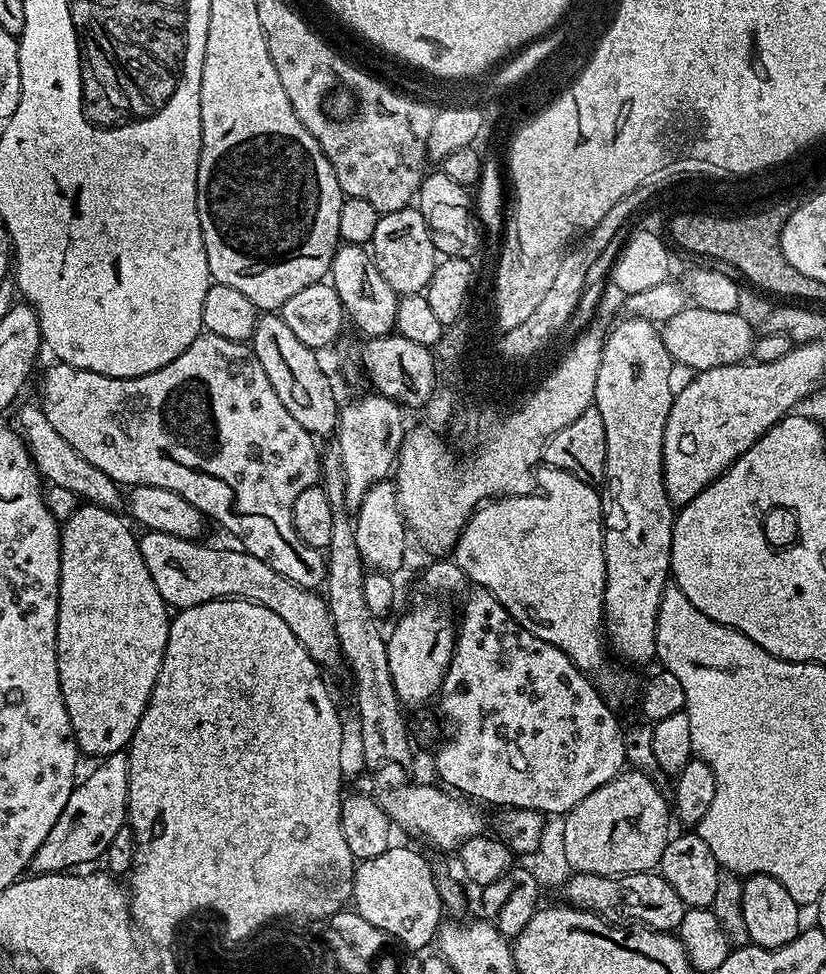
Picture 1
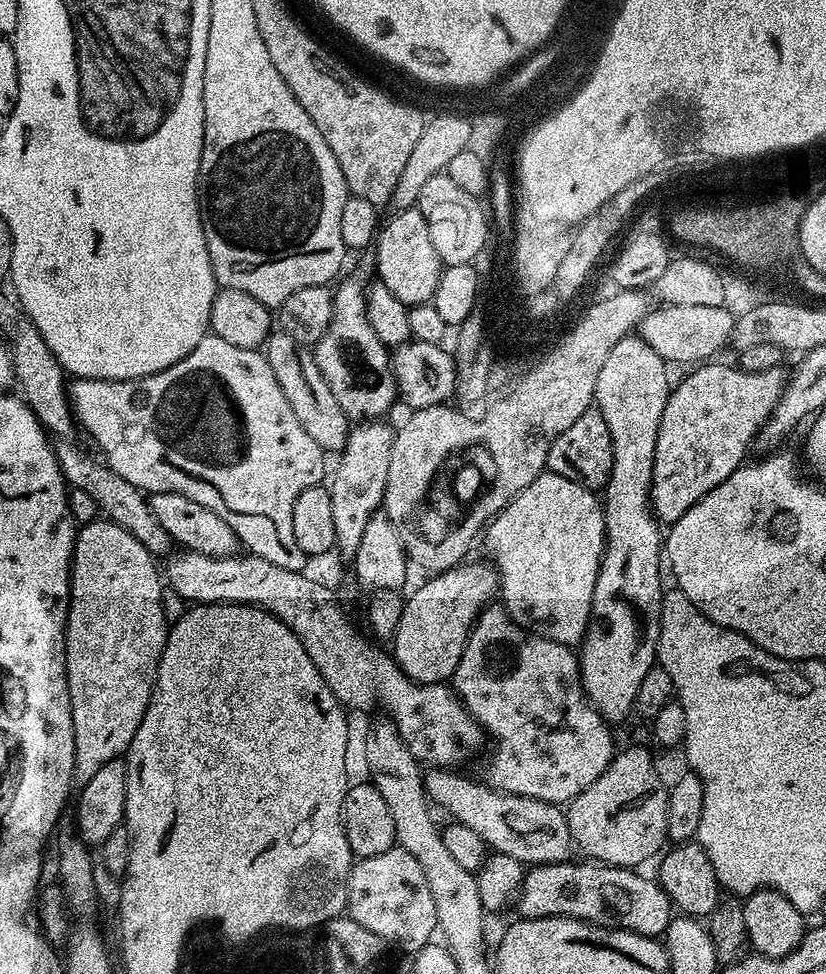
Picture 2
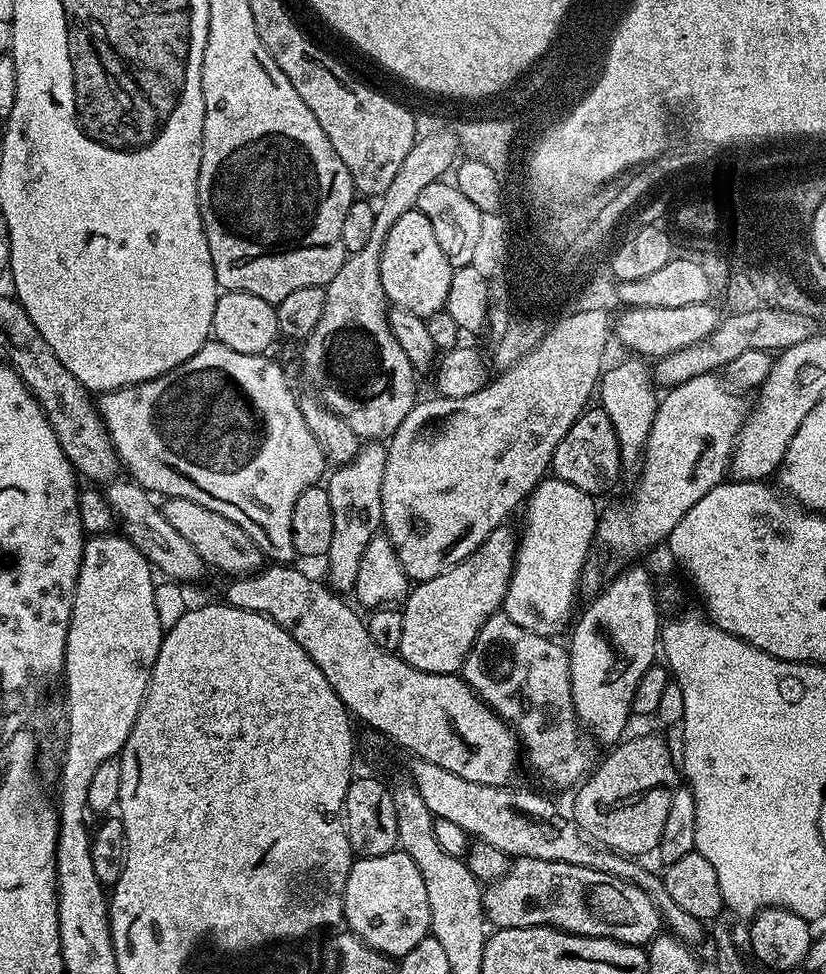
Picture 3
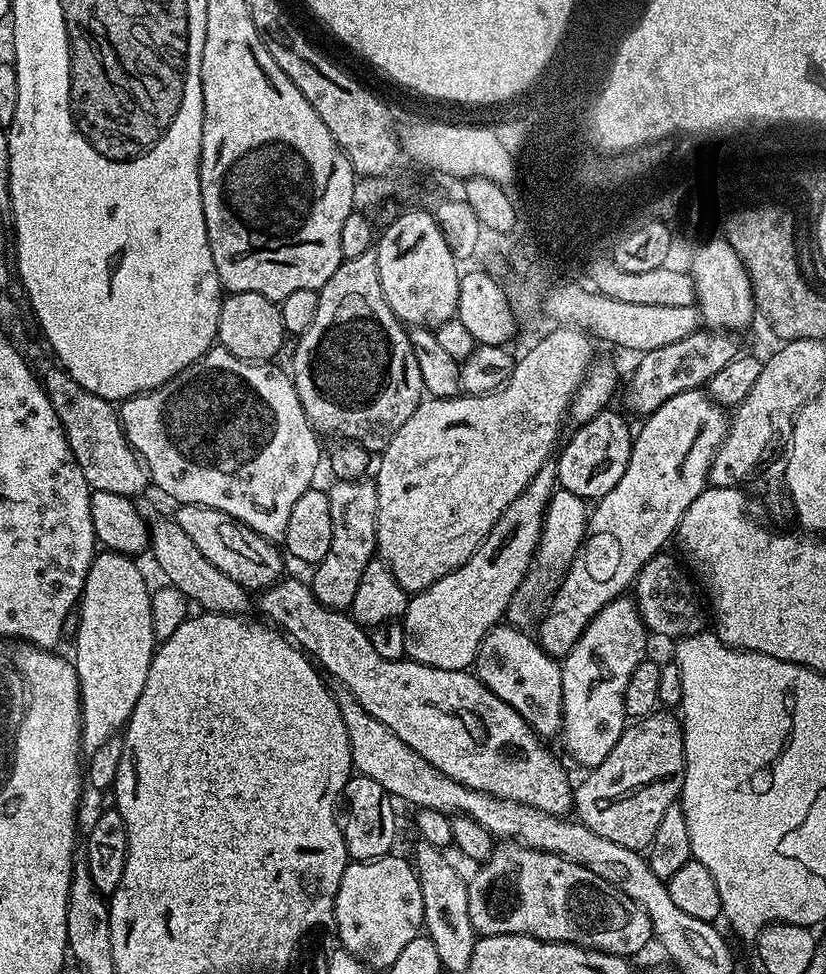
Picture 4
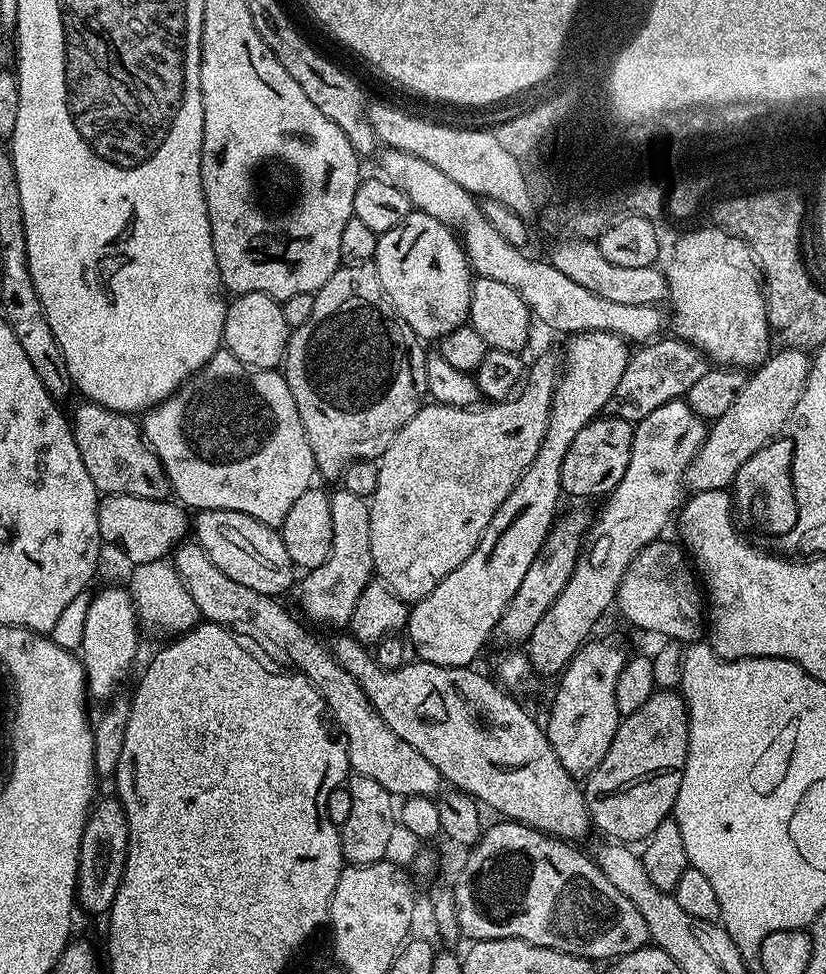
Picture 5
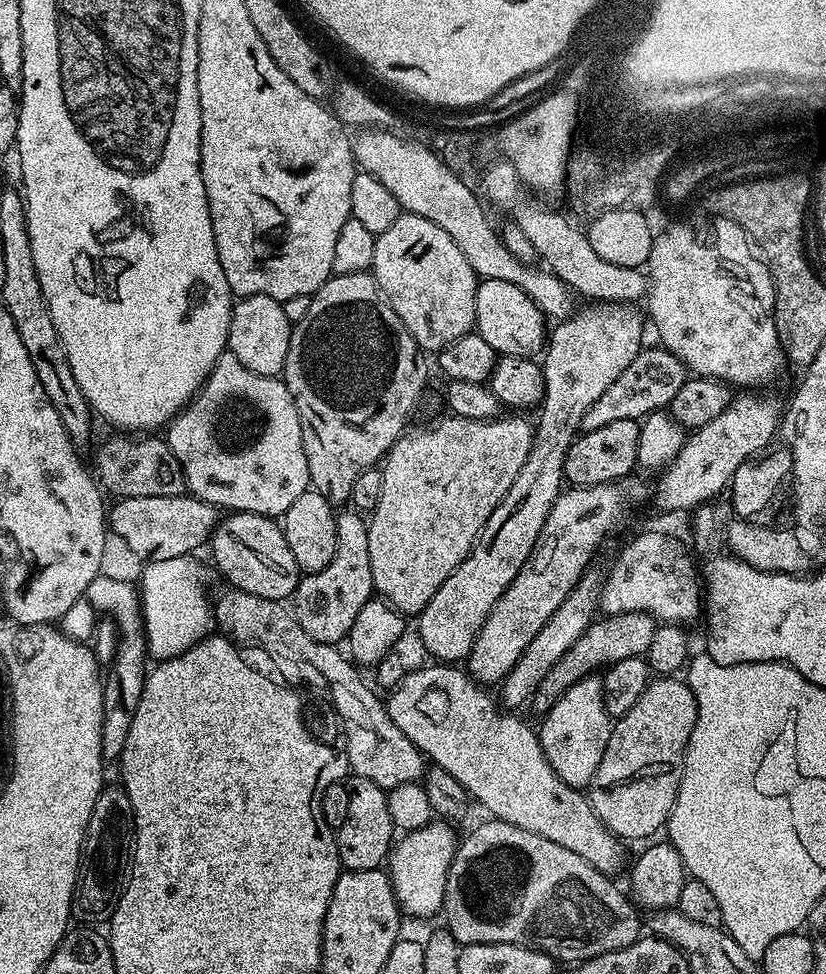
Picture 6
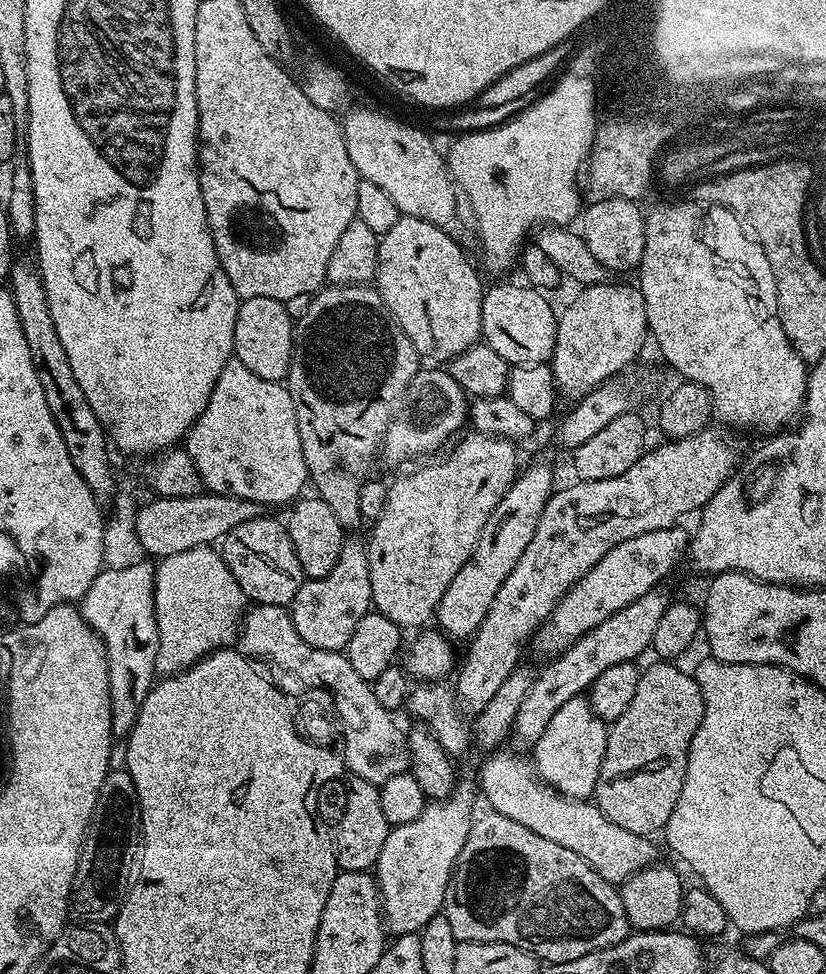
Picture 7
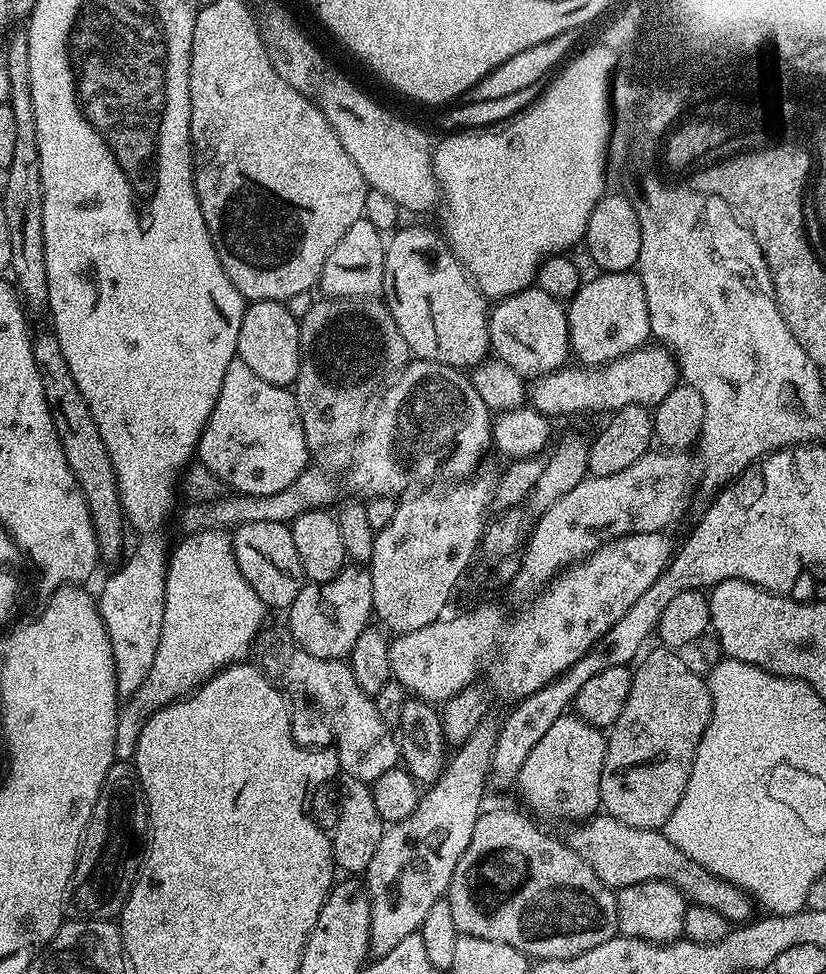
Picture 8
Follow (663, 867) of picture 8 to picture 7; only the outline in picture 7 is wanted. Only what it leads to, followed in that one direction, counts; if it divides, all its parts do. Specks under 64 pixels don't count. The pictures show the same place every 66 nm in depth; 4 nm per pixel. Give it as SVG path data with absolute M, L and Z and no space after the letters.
M497 750L485 760L488 761L480 768L478 788L488 799L487 807L506 818L514 818L514 822L526 826L526 830L534 830L534 834L542 834L542 838L550 838L550 842L558 842L558 846L566 846L566 850L574 850L578 858L602 874L609 884L619 885L638 869L657 863L656 848L649 837L622 830L622 826L610 822L595 803L584 798L563 796L556 788L541 782L525 757L524 761L512 752Z

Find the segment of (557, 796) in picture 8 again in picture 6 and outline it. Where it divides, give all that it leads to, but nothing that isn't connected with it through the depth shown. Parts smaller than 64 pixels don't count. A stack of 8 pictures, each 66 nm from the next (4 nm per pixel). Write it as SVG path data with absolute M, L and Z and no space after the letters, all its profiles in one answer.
M596 674L583 676L554 702L549 712L543 713L541 720L544 721L538 724L538 735L550 766L562 782L572 788L587 789L598 770L598 762L602 762L602 754L606 754L606 742L610 742L614 723L606 710L603 679Z

